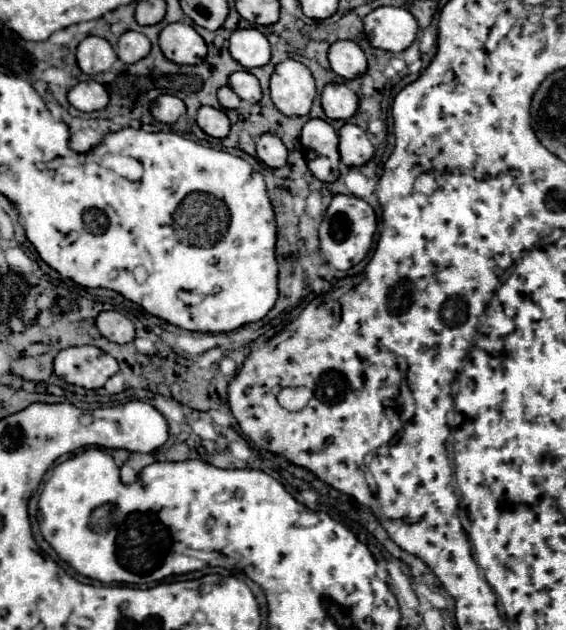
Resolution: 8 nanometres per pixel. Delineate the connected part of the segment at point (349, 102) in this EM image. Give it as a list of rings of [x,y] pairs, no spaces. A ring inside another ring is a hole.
[[[327,83],[321,93],[321,107],[329,119],[349,119],[357,105],[357,95],[345,83]]]

